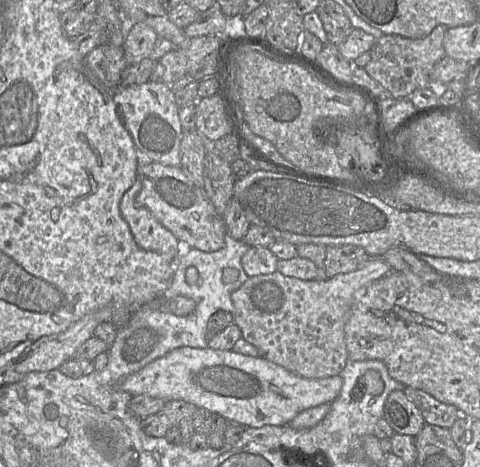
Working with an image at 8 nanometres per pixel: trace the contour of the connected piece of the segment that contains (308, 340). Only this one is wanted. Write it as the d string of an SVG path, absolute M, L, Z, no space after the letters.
M371 257L361 268L325 279L302 280L279 271L249 276L231 294L234 323L240 328L242 338L254 345L261 357L308 379L337 376L348 360L344 328L350 317L355 292L390 271L390 265L382 257Z

